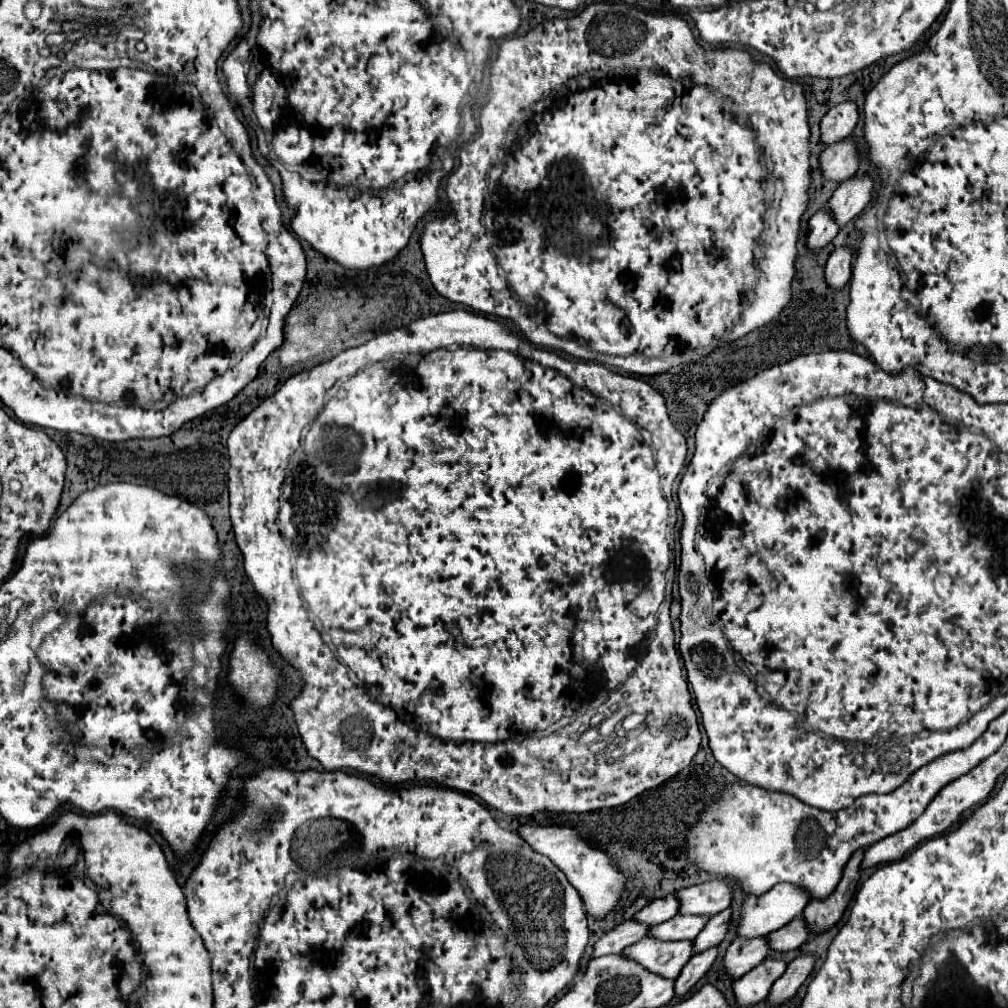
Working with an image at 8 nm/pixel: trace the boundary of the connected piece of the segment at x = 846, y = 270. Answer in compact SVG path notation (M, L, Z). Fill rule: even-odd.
M837 246L827 264L825 264L825 278L831 288L843 288L851 278L851 260L853 248L851 246Z

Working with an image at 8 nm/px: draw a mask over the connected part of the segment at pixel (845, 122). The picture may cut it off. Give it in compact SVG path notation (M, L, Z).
M843 102L833 106L821 120L821 140L829 146L833 142L843 140L845 136L849 136L853 132L853 128L857 126L857 104L855 102Z

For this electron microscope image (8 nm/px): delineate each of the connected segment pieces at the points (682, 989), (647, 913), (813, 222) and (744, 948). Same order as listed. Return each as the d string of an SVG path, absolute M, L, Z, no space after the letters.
M713 946L701 954L695 954L693 960L689 960L689 964L683 968L681 976L675 980L675 994L677 996L685 996L707 974L707 970L717 960L717 952L719 952L719 948Z
M669 894L665 898L653 900L641 912L637 912L635 920L641 920L641 922L655 926L655 924L661 924L661 922L677 916L677 912L679 912L679 898L677 898L677 894Z
M829 206L821 208L811 220L809 220L809 234L807 234L807 246L809 248L823 248L829 240L833 240L839 232L839 224L829 212Z
M767 936L759 938L735 938L725 954L725 968L737 980L755 966L759 966L769 954Z

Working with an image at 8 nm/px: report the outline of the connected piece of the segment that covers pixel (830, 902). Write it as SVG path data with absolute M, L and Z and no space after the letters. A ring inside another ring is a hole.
M859 848L849 864L845 866L843 870L843 878L841 882L837 884L837 888L827 896L827 898L813 898L809 900L809 904L805 906L803 910L803 918L809 922L809 928L813 934L819 934L827 928L831 928L833 924L837 924L847 908L847 904L851 902L855 890L857 890L857 884L859 884L859 878L861 878L861 860L863 860L863 852L865 848Z

